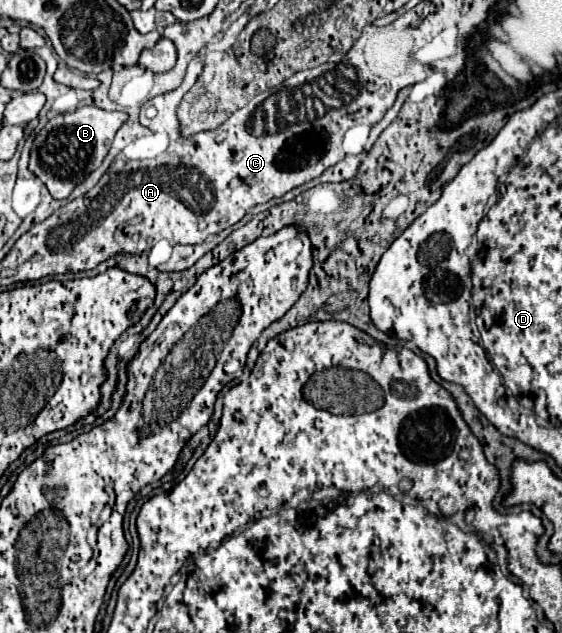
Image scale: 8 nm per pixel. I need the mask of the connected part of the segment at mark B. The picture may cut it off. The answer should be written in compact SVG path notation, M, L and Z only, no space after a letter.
M81 106L75 112L51 118L33 140L29 170L47 186L55 200L65 200L77 184L101 166L115 132L125 120L125 112L107 112L95 106Z

